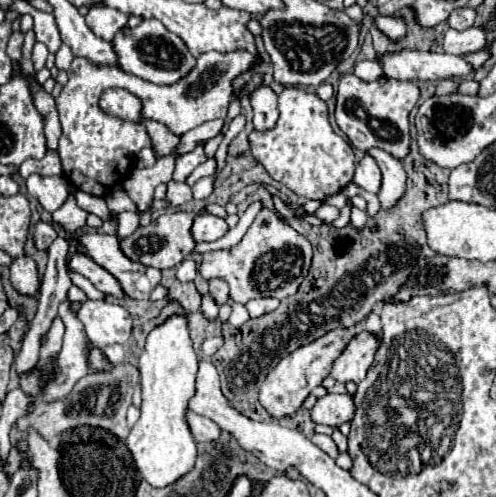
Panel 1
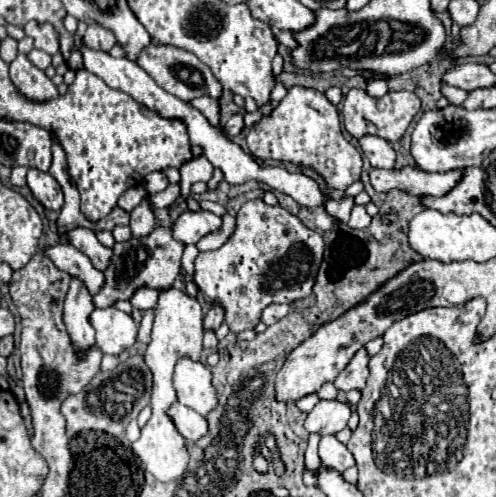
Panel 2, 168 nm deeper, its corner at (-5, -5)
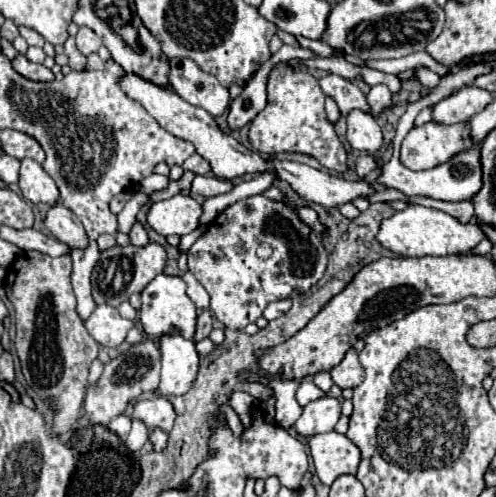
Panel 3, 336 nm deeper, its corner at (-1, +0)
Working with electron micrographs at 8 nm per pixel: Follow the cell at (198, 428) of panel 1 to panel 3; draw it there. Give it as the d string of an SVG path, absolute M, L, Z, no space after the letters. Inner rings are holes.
M156 397L156 399L150 399L150 401L138 401L134 405L132 417L144 421L148 429L158 425L164 431L172 431L176 415L178 413L176 413L174 405L166 397Z

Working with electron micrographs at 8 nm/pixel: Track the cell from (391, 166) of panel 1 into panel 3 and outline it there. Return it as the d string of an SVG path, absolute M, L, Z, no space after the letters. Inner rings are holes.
M352 111L348 115L346 139L352 145L352 149L358 149L370 155L378 153L384 145L380 125L376 123L376 119L370 113L362 113L362 111Z

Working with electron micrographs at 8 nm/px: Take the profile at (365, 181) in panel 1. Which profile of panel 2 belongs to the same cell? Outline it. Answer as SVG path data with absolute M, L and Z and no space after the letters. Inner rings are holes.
M404 166L402 170L372 170L370 182L376 192L400 188L412 196L444 196L458 184L462 172L464 170L432 174L416 166Z

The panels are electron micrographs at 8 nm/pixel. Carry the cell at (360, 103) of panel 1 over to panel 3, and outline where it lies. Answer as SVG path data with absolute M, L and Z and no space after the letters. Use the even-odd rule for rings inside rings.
M326 75L320 79L320 87L326 95L334 97L342 117L346 117L354 109L370 113L370 105L366 101L366 95L360 91L358 85L350 83L348 79L344 79L340 75Z

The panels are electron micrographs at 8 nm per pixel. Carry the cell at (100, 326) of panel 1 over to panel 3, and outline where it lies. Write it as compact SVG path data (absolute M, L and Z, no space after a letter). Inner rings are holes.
M98 305L96 311L86 319L88 333L104 347L118 347L124 343L126 333L134 327L132 321L120 317L116 307Z

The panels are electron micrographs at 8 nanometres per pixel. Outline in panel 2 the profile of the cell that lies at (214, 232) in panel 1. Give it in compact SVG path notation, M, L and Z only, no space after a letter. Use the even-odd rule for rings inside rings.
M186 210L172 224L172 236L184 244L196 244L202 236L218 230L222 226L222 218L206 212L206 210Z

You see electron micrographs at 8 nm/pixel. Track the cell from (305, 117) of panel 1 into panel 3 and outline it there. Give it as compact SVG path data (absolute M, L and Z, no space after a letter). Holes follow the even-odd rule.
M286 65L276 67L268 79L268 105L260 111L248 131L252 147L260 153L306 153L318 159L326 169L334 173L346 173L346 149L334 131L334 125L326 117L324 93L318 79L302 69L292 69Z

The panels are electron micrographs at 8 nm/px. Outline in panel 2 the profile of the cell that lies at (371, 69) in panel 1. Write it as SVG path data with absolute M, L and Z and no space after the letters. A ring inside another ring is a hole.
M372 80L372 82L368 82L366 92L368 92L372 98L380 98L380 96L384 96L384 94L388 92L388 84L386 84L384 80Z

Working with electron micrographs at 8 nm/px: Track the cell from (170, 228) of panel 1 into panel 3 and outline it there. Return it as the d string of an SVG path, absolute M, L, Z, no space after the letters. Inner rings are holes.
M132 243L124 247L114 245L100 253L100 259L92 271L92 297L98 305L108 303L112 307L118 307L132 293L140 293L156 275L164 273L166 263L166 249L160 243L148 243L144 247L136 247Z

